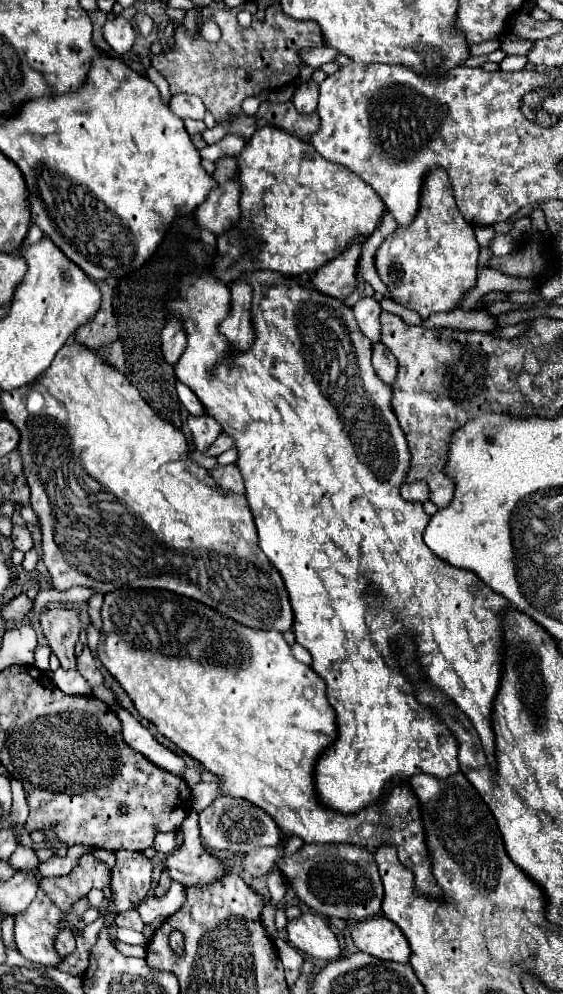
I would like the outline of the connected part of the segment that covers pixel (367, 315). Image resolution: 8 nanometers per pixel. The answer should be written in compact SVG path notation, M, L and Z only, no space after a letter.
M370 296L370 298L360 298L354 306L354 314L358 320L360 330L372 340L378 342L380 340L380 300Z

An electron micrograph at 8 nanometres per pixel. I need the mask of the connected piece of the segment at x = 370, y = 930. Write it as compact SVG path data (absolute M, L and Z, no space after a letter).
M374 916L354 924L352 938L358 950L380 960L405 964L410 960L410 946L402 930L386 916Z

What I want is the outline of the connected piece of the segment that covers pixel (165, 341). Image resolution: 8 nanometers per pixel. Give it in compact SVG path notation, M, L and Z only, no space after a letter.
M176 318L168 320L168 324L162 330L162 354L164 360L170 364L176 364L186 348L186 334L180 330L180 322Z

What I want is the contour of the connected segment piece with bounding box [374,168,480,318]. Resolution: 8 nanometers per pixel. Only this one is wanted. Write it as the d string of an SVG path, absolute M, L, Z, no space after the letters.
M444 168L426 172L420 206L416 218L408 226L398 226L376 250L376 270L380 280L388 286L392 298L414 308L422 318L434 312L450 312L458 308L462 294L476 284L480 246L474 228L462 218L448 174Z

